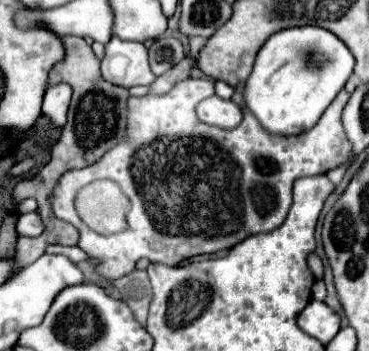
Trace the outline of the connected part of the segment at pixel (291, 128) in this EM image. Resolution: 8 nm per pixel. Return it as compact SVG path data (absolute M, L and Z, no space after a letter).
M310 25L282 29L258 51L252 73L244 83L244 103L270 135L300 135L318 123L322 111L352 75L352 69L352 53L330 31Z

